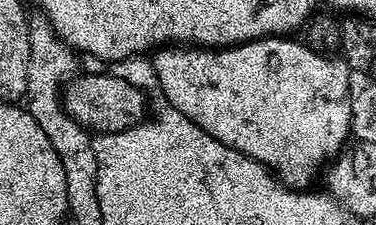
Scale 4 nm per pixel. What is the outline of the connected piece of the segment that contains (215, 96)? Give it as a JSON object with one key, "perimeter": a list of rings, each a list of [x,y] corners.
{"perimeter":[[[276,36],[273,38],[259,38],[255,42],[242,42],[240,46],[224,46],[222,48],[200,48],[190,44],[168,44],[153,54],[153,65],[155,75],[159,81],[158,93],[163,93],[163,102],[171,106],[181,116],[185,116],[193,124],[200,126],[209,136],[221,140],[229,148],[239,150],[245,156],[253,160],[262,162],[276,178],[285,186],[290,186],[293,190],[306,191],[307,186],[315,177],[320,177],[321,171],[348,145],[351,133],[351,99],[353,97],[353,85],[351,78],[353,72],[347,67],[346,62],[339,56],[328,56],[313,52],[306,44],[306,41],[299,40],[291,36]]]}

